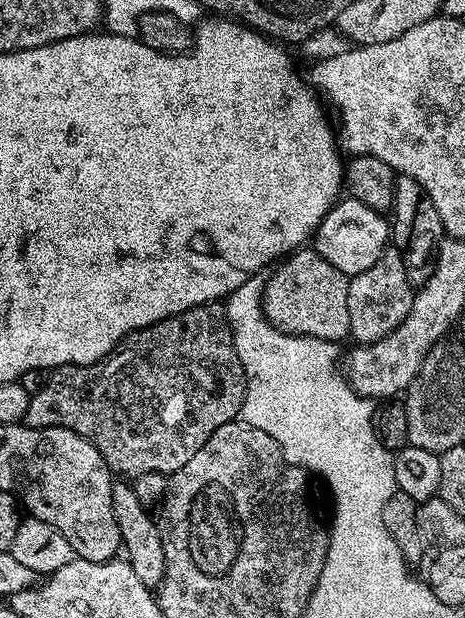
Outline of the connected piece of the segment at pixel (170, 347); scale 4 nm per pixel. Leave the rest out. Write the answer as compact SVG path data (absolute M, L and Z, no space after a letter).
M204 305L189 309L180 315L171 315L165 321L142 327L140 331L130 331L115 346L114 351L109 352L101 361L89 365L65 365L54 368L47 375L47 383L41 389L41 393L31 397L25 422L28 427L64 427L76 431L99 450L107 463L107 468L116 476L134 477L146 471L156 471L169 477L177 469L181 469L181 465L185 465L185 461L189 461L189 457L193 457L193 453L197 453L197 449L201 449L201 445L205 445L205 441L209 441L209 437L214 431L221 429L221 425L234 423L240 418L246 392L247 375L243 372L243 366L237 357L237 349L231 336L231 324L227 322L224 308L219 305Z

